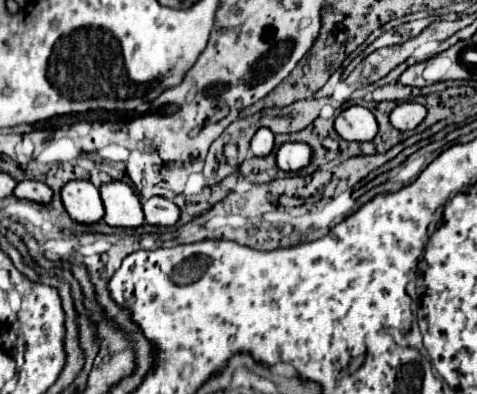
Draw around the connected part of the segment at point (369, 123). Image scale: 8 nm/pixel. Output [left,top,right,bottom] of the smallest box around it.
[334,105,378,141]

